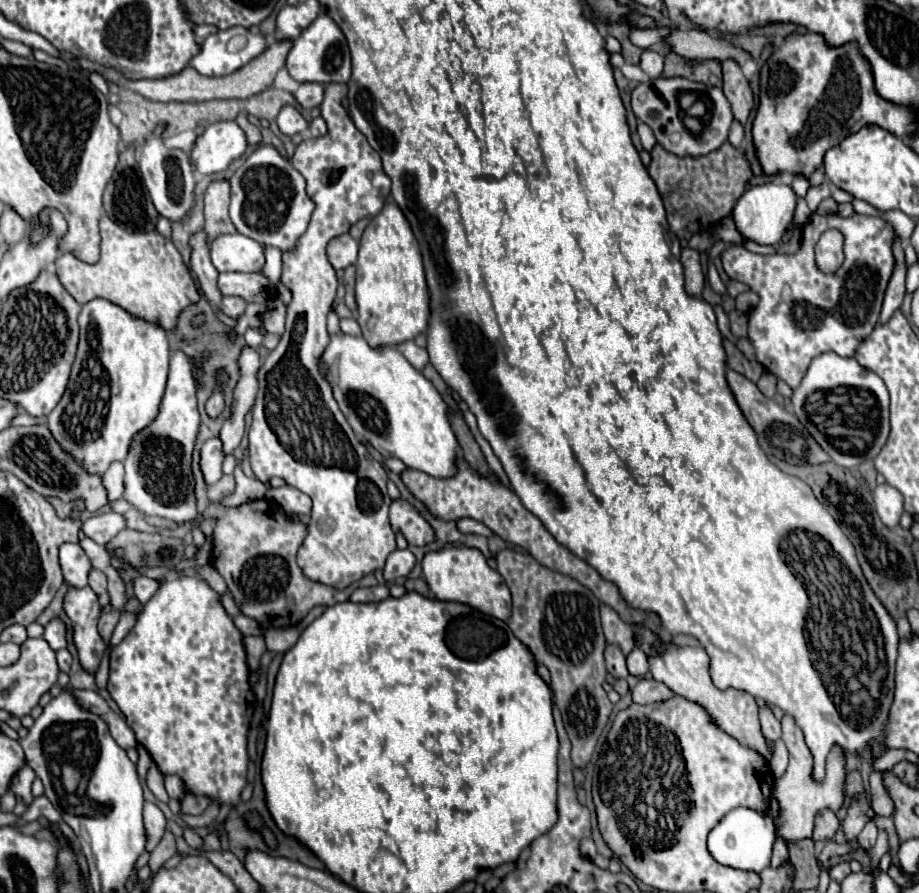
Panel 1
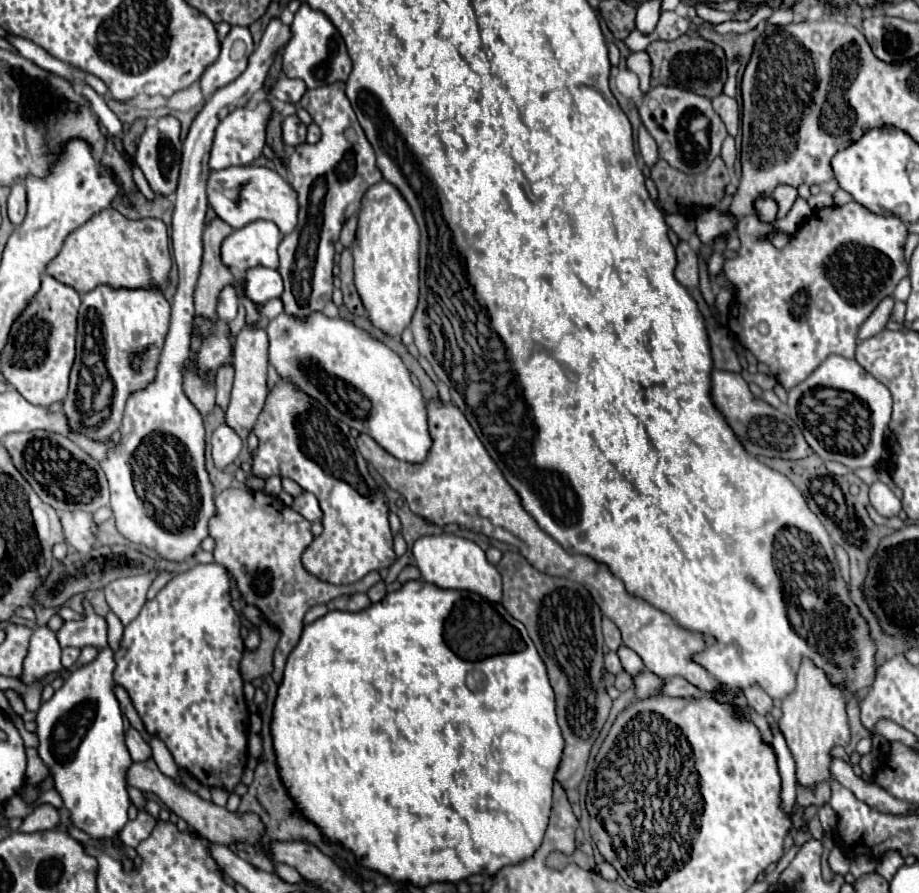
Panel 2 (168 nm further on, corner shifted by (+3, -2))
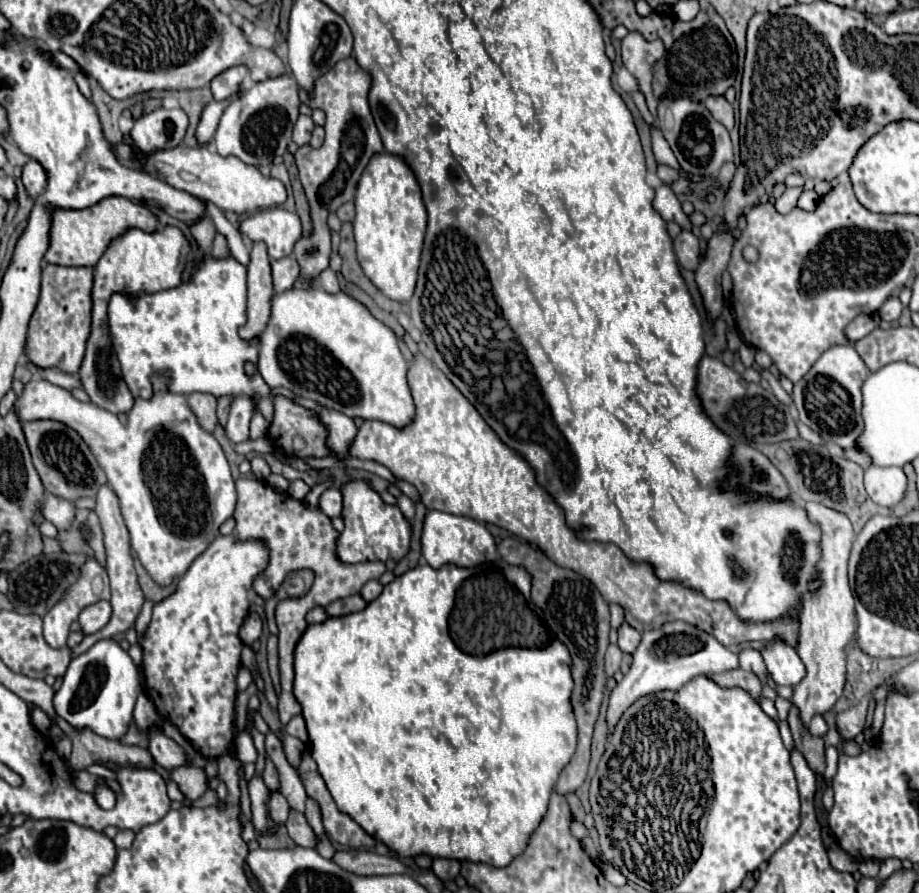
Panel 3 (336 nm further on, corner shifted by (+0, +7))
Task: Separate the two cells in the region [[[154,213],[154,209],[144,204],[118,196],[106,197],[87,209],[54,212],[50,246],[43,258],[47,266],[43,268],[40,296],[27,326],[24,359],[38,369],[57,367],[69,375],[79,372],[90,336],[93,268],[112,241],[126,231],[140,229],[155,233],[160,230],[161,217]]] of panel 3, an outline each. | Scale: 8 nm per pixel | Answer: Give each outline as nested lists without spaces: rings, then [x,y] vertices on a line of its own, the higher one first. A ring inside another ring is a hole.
[[[106,197],[98,204],[87,209],[71,210],[58,209],[52,216],[50,229],[50,246],[43,260],[47,264],[65,267],[94,268],[98,260],[111,245],[114,239],[124,235],[130,229],[140,229],[146,233],[160,230],[160,215],[154,215],[154,209],[132,202],[126,197]]]
[[[47,264],[41,275],[41,292],[27,326],[24,359],[38,367],[57,367],[69,375],[79,372],[91,326],[93,268]]]

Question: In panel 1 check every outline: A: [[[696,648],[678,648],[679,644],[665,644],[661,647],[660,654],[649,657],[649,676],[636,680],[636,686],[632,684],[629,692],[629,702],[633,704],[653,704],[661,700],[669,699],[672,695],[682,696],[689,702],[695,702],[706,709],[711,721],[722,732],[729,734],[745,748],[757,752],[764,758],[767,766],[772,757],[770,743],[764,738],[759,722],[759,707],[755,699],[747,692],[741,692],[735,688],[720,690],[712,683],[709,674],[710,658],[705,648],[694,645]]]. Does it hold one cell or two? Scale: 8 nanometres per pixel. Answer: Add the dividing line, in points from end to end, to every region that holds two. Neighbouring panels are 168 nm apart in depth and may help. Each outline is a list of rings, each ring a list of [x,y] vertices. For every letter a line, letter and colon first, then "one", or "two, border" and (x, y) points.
A: two, border (649, 677), (661, 681), (673, 694)

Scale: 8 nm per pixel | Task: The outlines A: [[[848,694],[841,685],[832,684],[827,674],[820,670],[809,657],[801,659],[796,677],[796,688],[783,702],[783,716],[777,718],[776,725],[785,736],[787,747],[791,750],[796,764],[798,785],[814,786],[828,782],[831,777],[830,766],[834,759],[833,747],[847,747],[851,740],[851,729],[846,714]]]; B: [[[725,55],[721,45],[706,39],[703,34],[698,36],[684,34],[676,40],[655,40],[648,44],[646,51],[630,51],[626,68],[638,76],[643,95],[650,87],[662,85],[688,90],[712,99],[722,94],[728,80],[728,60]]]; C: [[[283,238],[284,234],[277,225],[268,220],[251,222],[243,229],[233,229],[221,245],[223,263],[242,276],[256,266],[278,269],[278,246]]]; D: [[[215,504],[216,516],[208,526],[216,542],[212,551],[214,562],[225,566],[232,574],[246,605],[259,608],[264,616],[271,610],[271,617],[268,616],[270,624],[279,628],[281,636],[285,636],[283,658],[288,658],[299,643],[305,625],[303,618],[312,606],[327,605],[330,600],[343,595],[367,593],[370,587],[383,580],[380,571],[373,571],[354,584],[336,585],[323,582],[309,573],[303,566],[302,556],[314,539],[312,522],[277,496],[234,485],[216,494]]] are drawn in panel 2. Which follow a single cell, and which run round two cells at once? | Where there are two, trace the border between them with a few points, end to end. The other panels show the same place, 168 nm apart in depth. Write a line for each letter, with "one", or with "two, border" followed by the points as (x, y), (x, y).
A: one
B: two, border (646, 51), (651, 62), (650, 86)
C: one
D: one

